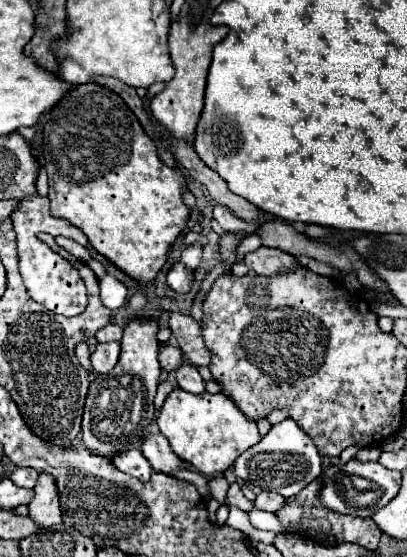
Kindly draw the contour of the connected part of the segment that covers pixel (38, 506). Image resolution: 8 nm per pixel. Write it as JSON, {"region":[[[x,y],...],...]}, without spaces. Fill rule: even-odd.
{"region":[[[40,473],[38,483],[34,487],[36,497],[30,501],[30,517],[40,525],[40,527],[52,527],[62,521],[60,513],[60,495],[56,487],[56,479],[48,473]]]}

